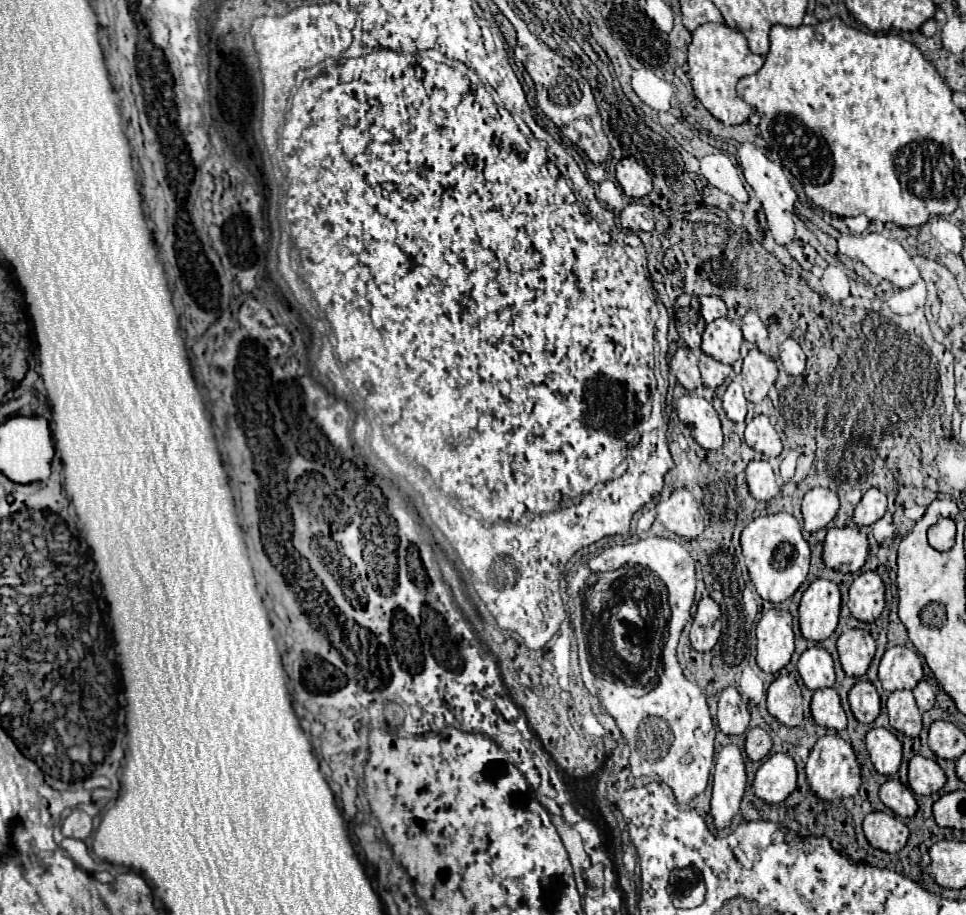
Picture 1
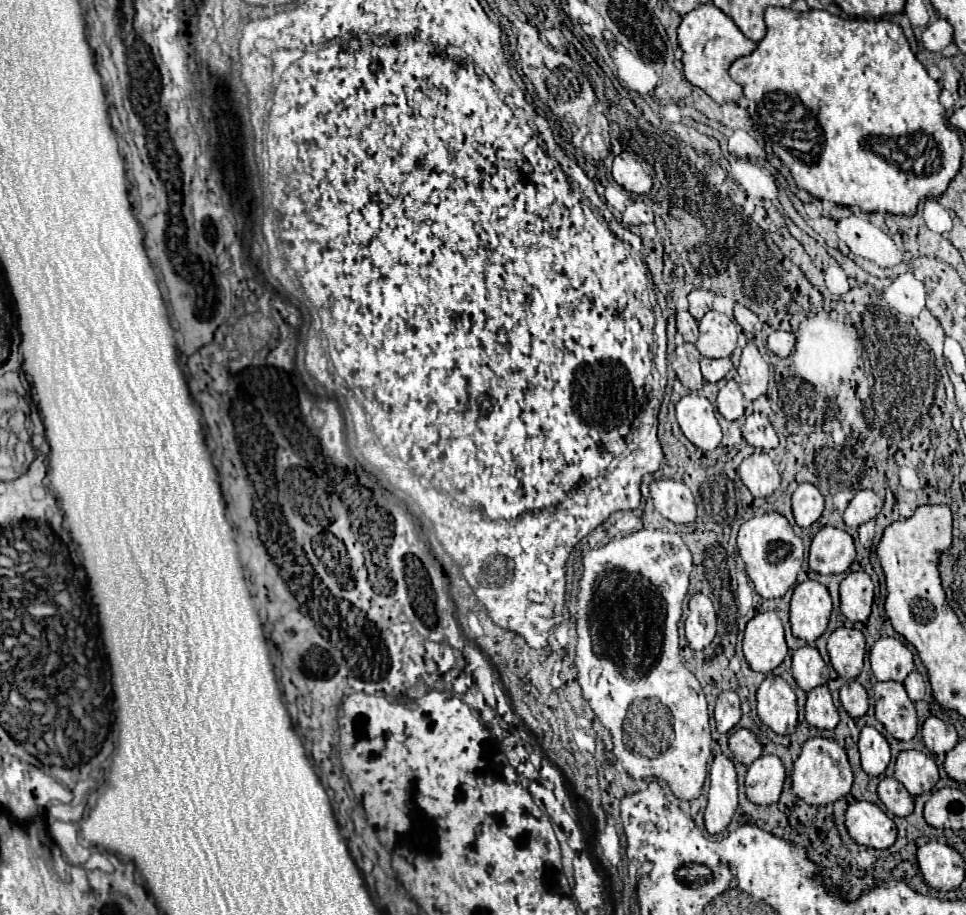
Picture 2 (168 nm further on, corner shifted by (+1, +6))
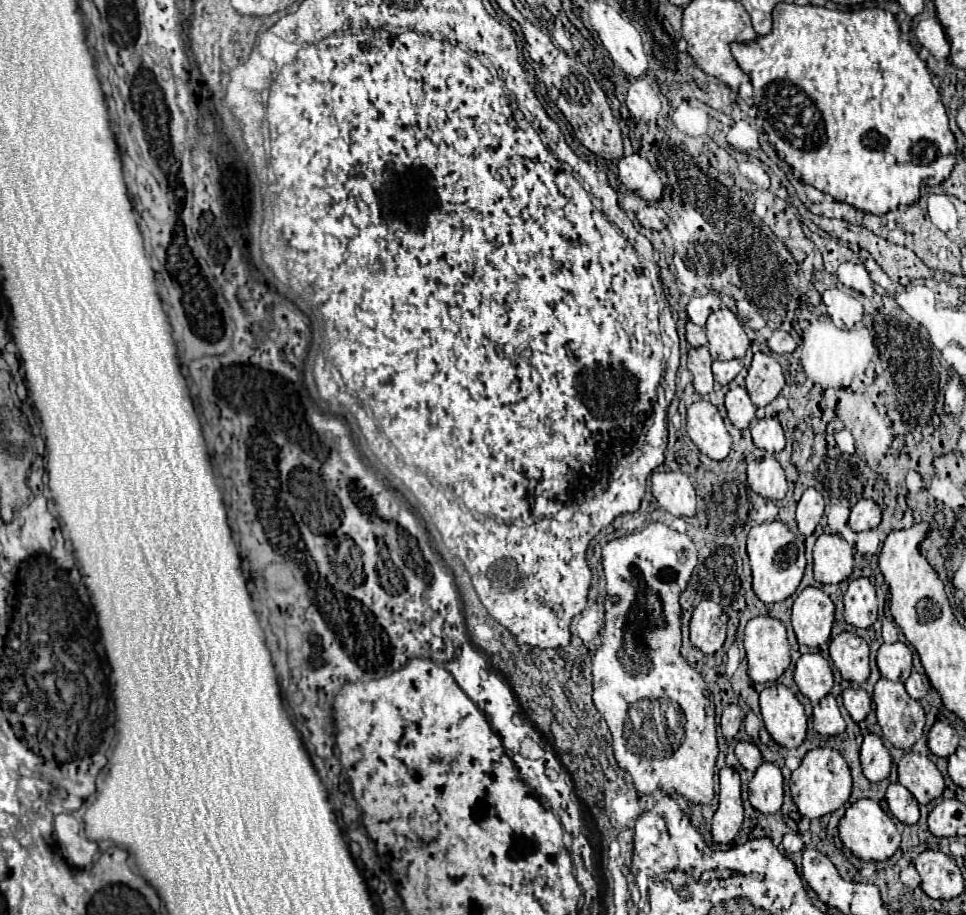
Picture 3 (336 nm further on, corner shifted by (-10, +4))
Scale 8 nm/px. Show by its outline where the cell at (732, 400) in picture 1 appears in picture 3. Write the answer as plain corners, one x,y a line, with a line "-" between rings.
731,387
727,391
727,395
725,395
725,409
727,409
729,421
737,429
749,427
751,419
755,417
755,411
757,411
757,407
751,403
745,387

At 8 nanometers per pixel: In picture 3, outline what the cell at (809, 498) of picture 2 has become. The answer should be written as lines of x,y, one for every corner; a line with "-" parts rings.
809,487
801,501
797,503
797,515
795,515
795,521
797,521
797,529
801,535
811,535
817,527
817,523
821,521
823,517
823,497
819,495
817,489

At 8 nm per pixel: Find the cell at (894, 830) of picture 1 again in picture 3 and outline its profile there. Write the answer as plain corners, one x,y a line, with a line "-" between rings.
859,799
847,807
843,819
839,821
839,839
855,857
863,861
887,861
899,849
901,835
877,801

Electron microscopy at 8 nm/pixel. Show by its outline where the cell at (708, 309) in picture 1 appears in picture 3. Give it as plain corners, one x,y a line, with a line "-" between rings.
713,293
693,297
687,303
687,315
689,315
691,323
695,323
695,325
705,325
707,317
717,309
719,309
719,297

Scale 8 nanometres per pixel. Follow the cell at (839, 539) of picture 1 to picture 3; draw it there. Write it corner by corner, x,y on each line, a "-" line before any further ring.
821,535
813,547
813,577
819,583
841,583
853,573
851,545
839,535

